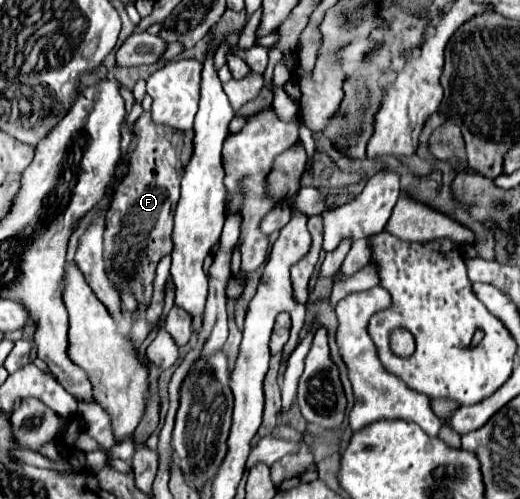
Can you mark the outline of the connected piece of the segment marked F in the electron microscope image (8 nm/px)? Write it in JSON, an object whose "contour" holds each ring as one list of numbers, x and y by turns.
{"contour":[[142,113,134,123,138,149,134,151,128,175,116,187,110,209,106,213,104,261,110,281,120,291,136,293,140,313,152,299,152,283,156,267,164,255,172,253,172,215,180,199,180,175,192,157,192,131,172,131,150,121,150,113]]}

